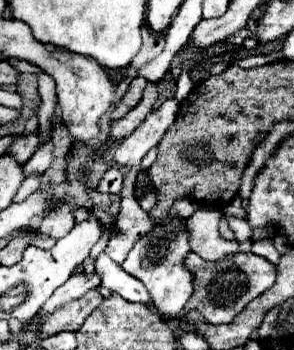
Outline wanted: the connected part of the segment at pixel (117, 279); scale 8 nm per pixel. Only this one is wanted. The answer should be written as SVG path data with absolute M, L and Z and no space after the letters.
M100 253L94 263L96 263L96 271L102 275L102 285L108 291L118 293L128 303L142 303L142 305L148 305L148 307L154 305L154 301L152 301L150 293L146 291L144 283L140 279L128 275L106 253Z

